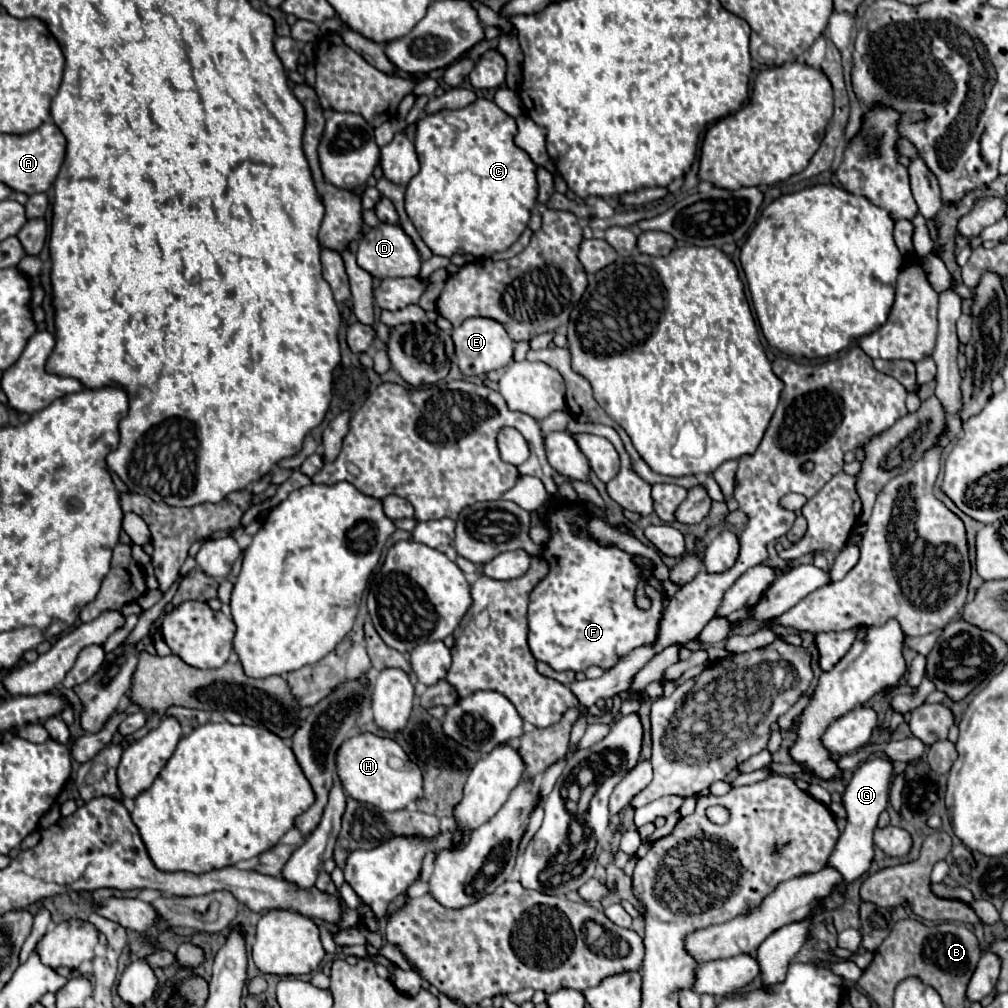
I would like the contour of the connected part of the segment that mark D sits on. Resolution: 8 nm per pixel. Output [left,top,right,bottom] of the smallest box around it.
[356,222,420,278]

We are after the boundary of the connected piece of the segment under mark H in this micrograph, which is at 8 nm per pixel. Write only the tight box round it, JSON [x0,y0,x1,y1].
[338,732,422,810]

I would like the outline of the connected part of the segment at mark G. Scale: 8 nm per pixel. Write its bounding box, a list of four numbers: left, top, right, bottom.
[822,758,894,908]

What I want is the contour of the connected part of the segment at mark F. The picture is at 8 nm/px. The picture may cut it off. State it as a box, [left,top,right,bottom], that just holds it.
[528,506,662,672]

